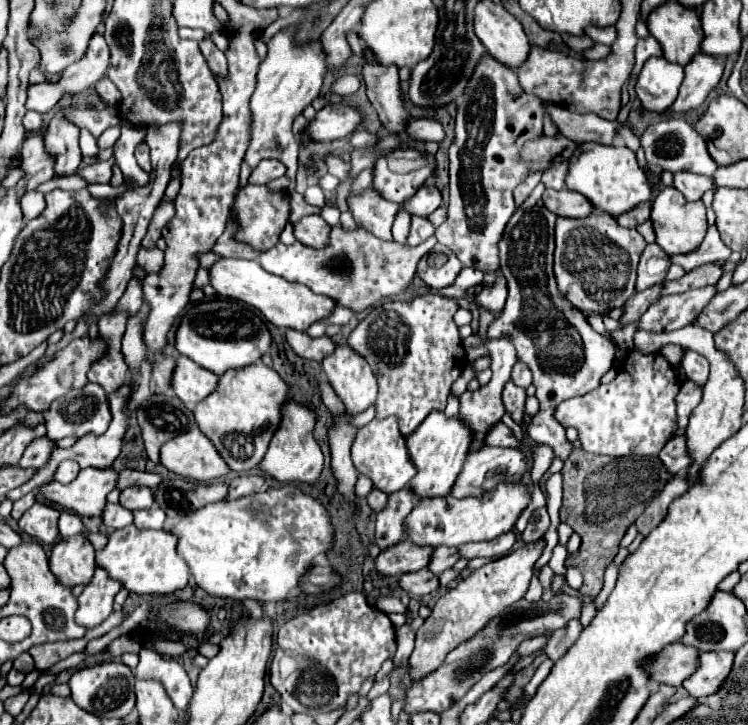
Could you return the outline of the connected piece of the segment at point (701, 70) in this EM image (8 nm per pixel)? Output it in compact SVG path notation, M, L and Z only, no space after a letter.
M700 53L684 67L684 71L686 71L686 77L680 87L680 95L670 107L676 113L684 113L700 107L708 97L708 93L718 85L724 65L718 63L716 57Z

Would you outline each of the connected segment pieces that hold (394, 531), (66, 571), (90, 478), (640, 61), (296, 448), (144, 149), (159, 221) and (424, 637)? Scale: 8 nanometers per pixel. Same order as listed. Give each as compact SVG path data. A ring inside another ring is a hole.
M406 485L402 491L394 491L388 497L386 507L376 515L376 543L380 549L404 539L404 517L412 511L416 495Z
M84 533L62 539L54 545L50 555L50 569L58 583L70 589L76 585L88 585L92 581L96 569L94 547L90 541L86 541Z
M88 467L88 469L82 469L72 483L62 485L58 481L50 481L50 483L38 487L38 493L42 497L46 497L48 501L64 507L66 511L74 511L80 517L82 515L94 517L94 515L102 513L102 509L106 505L106 495L116 487L116 479L118 479L118 473L114 469L94 469L94 467Z
M648 35L646 39L640 39L638 45L636 45L636 67L634 67L634 73L638 73L642 69L642 65L644 65L646 59L660 57L660 55L662 55L660 43L652 35Z
M294 401L286 403L282 427L276 431L270 449L260 463L260 471L274 477L280 483L316 483L324 459L322 459L320 445L312 435L312 429L314 429L314 413Z
M146 142L141 143L135 150L135 157L137 159L138 165L146 171L146 173L150 173L152 170L151 160L150 160L150 148L146 144Z
M166 203L166 205L160 205L150 221L150 227L148 227L148 233L146 233L146 239L142 239L142 245L144 247L154 247L156 245L156 239L160 237L160 231L162 227L174 217L174 205L172 203Z
M542 539L530 545L522 545L510 555L476 569L470 577L462 579L456 589L448 591L436 601L432 615L418 629L416 647L410 655L412 683L418 683L422 677L434 673L444 663L446 655L454 647L458 647L458 643L472 639L486 623L490 623L490 619L496 619L498 615L502 615L502 611L506 611L506 607L524 597L528 583L532 579L532 567L542 555L542 549L544 549Z

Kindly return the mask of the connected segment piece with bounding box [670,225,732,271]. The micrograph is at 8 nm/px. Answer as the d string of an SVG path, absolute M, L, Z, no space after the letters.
M710 225L702 245L696 251L692 251L688 255L670 255L670 261L680 265L684 271L692 271L694 267L700 267L704 263L712 263L716 259L730 259L730 253L732 251L722 243L716 225Z

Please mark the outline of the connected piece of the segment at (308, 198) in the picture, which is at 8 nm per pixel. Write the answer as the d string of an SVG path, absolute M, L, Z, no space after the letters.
M313 186L304 193L305 201L314 206L323 207L326 204L326 199L323 190L319 186Z

